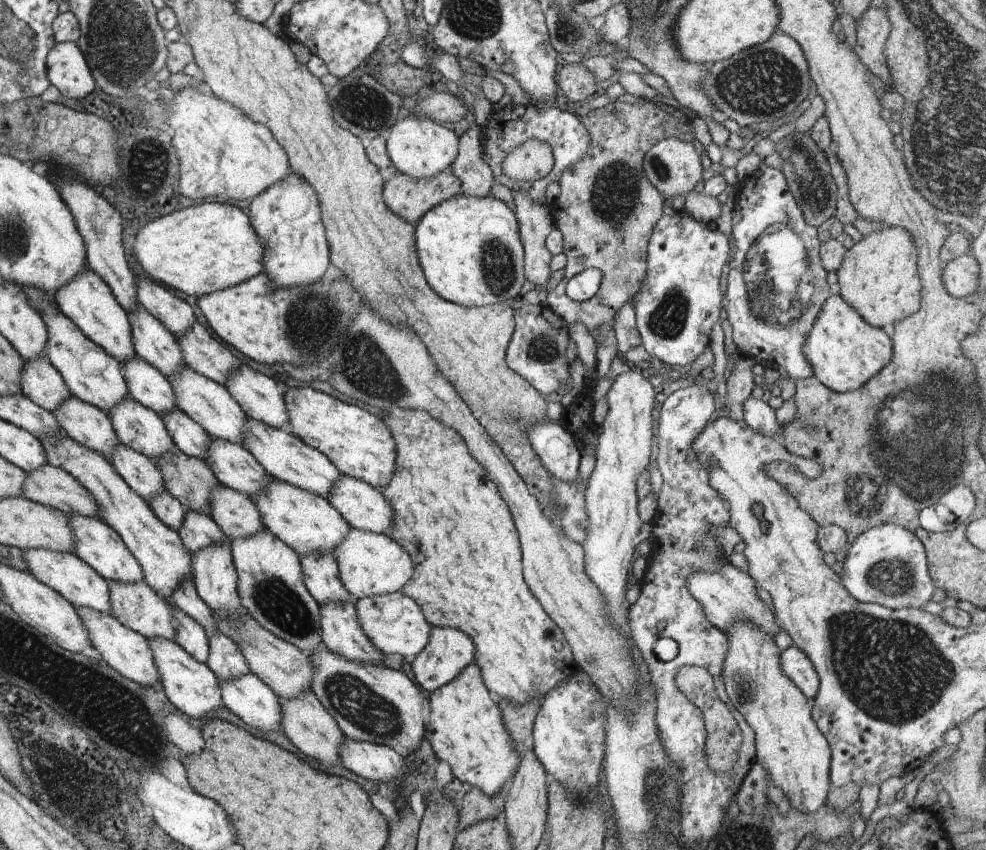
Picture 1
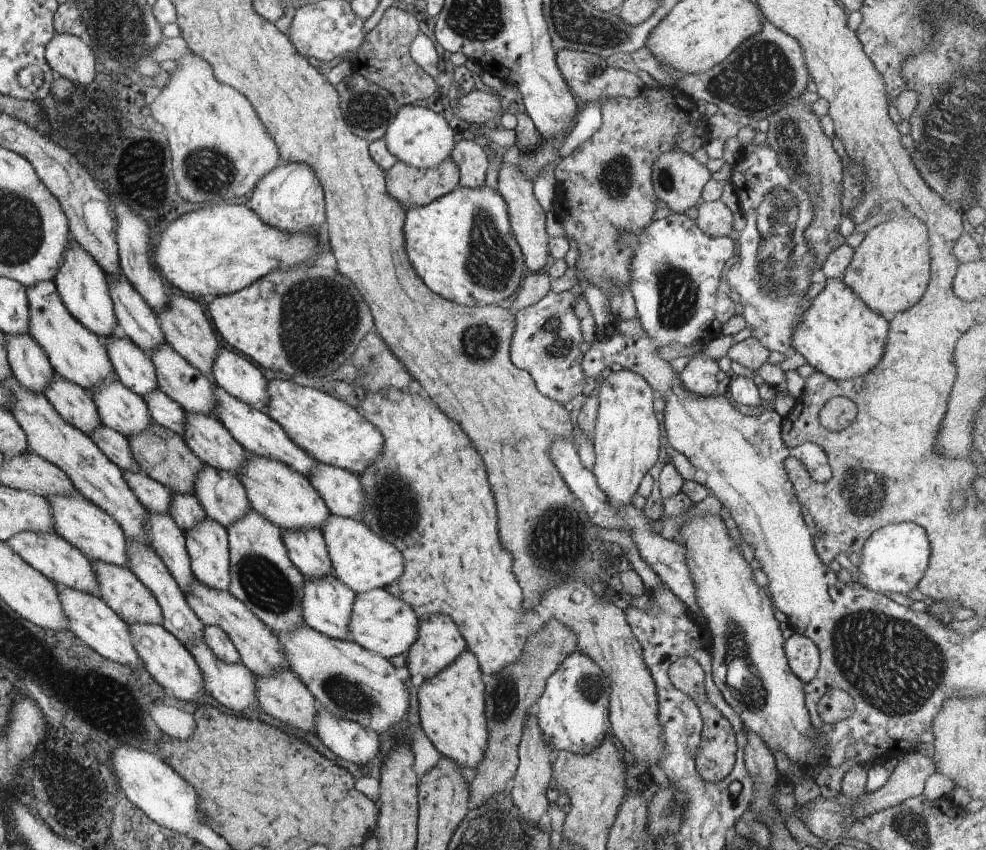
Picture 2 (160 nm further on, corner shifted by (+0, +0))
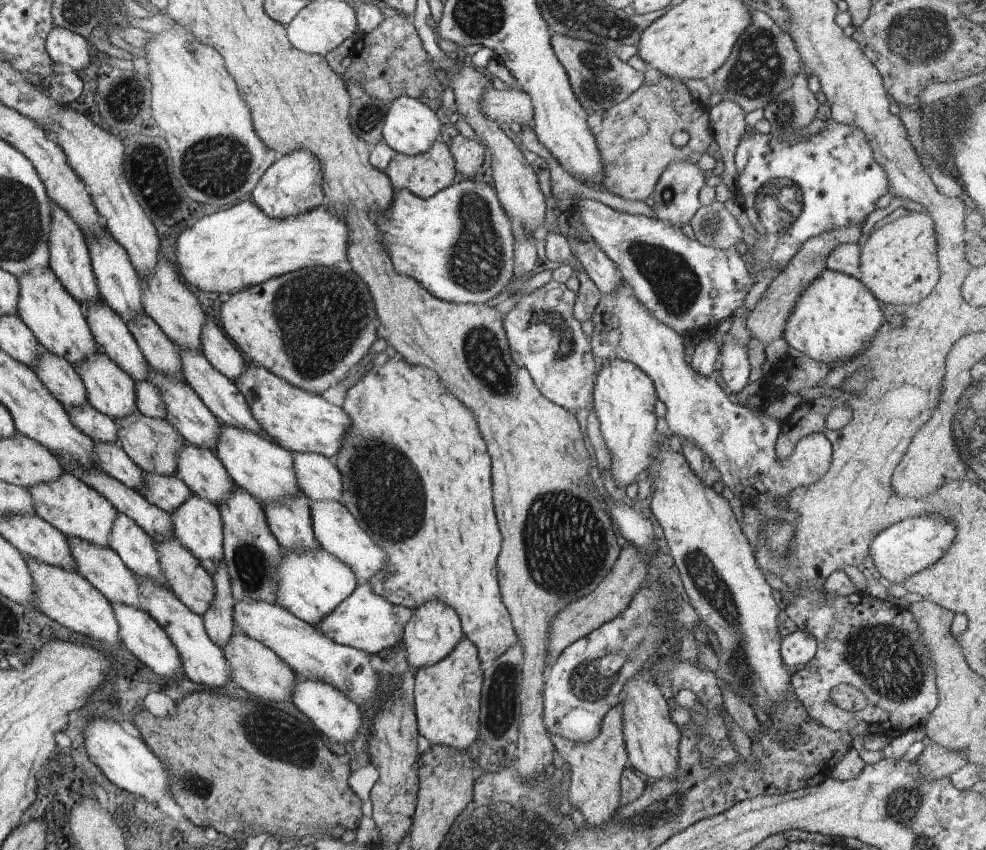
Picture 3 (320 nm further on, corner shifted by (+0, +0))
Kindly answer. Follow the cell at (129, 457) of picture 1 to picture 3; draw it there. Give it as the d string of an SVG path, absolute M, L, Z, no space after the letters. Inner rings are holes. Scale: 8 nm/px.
M90 403L80 407L67 407L67 413L78 430L88 435L93 442L104 441L114 443L118 441L117 428L111 416L96 410Z

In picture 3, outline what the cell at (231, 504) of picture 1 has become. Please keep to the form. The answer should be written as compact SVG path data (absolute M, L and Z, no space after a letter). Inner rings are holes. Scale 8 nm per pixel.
M187 440L179 450L176 474L192 493L208 499L216 506L227 501L227 496L235 486L226 467L212 450L193 445Z

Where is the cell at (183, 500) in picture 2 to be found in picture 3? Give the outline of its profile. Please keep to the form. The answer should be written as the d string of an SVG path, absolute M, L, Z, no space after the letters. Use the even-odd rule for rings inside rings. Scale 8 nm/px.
M144 472L143 489L139 492L150 504L171 513L191 494L188 485L178 476Z

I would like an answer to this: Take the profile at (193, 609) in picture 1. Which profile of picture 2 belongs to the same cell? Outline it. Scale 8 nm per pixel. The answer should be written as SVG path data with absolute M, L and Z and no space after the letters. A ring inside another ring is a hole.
M147 511L147 521L143 522L143 529L150 546L164 561L185 594L194 576L184 532L177 527L168 513L152 511Z

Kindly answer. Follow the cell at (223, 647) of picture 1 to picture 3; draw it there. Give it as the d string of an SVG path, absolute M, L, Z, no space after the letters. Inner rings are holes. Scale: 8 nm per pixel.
M224 562L216 567L211 577L215 583L215 598L202 617L207 633L222 648L236 630L233 623L233 606L236 600L231 593L229 572Z

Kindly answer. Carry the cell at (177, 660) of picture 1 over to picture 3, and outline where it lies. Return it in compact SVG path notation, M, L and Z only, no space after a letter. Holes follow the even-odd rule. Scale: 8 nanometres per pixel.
M111 603L114 608L115 617L119 623L119 633L121 642L140 662L151 668L158 676L172 680L179 680L183 676L182 663L179 651L175 644L168 638L167 631L160 626L143 608L124 603Z

